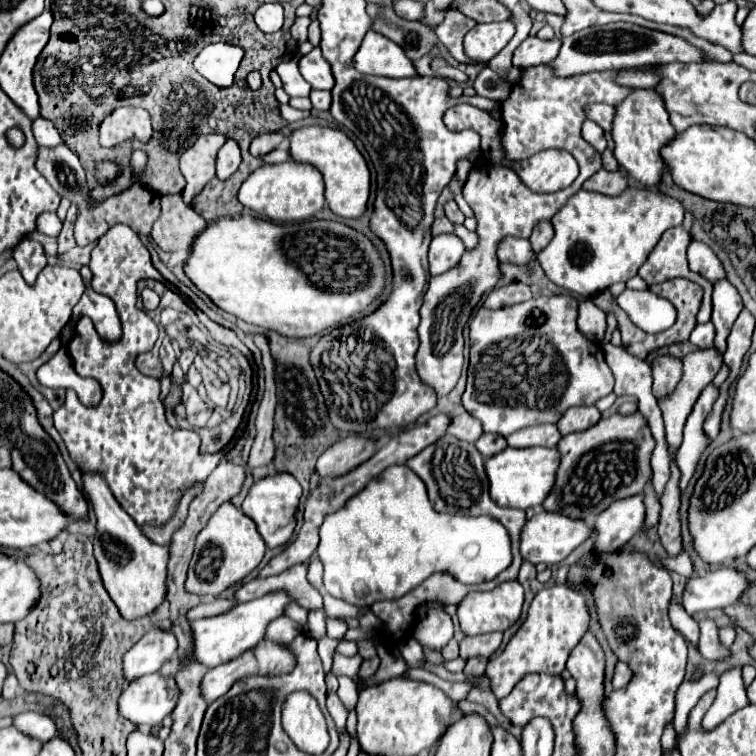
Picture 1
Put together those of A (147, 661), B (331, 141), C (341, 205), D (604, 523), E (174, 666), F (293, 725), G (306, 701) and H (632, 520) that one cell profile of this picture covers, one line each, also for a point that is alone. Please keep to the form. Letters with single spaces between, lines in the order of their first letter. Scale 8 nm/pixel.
A
B C
D H
E
F G

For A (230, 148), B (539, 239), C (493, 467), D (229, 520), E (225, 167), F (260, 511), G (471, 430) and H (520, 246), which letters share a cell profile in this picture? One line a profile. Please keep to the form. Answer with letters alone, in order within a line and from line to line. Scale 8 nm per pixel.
A E
B
C
D
F
G
H

